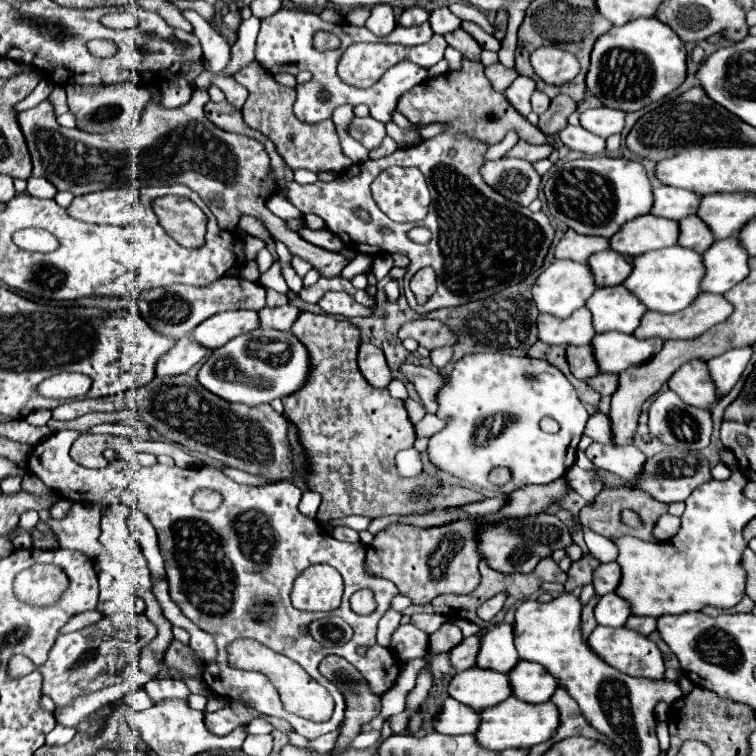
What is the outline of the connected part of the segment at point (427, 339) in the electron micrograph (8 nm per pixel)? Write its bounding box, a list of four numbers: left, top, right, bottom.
[398,318,456,350]

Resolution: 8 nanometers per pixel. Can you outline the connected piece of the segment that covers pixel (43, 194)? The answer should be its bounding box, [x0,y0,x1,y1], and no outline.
[26,176,58,198]

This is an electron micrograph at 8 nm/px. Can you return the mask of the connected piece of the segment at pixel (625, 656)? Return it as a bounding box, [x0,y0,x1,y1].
[588,626,664,680]

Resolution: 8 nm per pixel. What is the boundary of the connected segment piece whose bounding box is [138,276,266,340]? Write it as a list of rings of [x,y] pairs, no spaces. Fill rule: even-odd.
[[[222,276],[204,288],[172,284],[168,288],[150,288],[138,296],[138,308],[146,322],[170,338],[180,338],[192,332],[206,318],[224,310],[260,310],[266,304],[266,288],[240,276]]]

